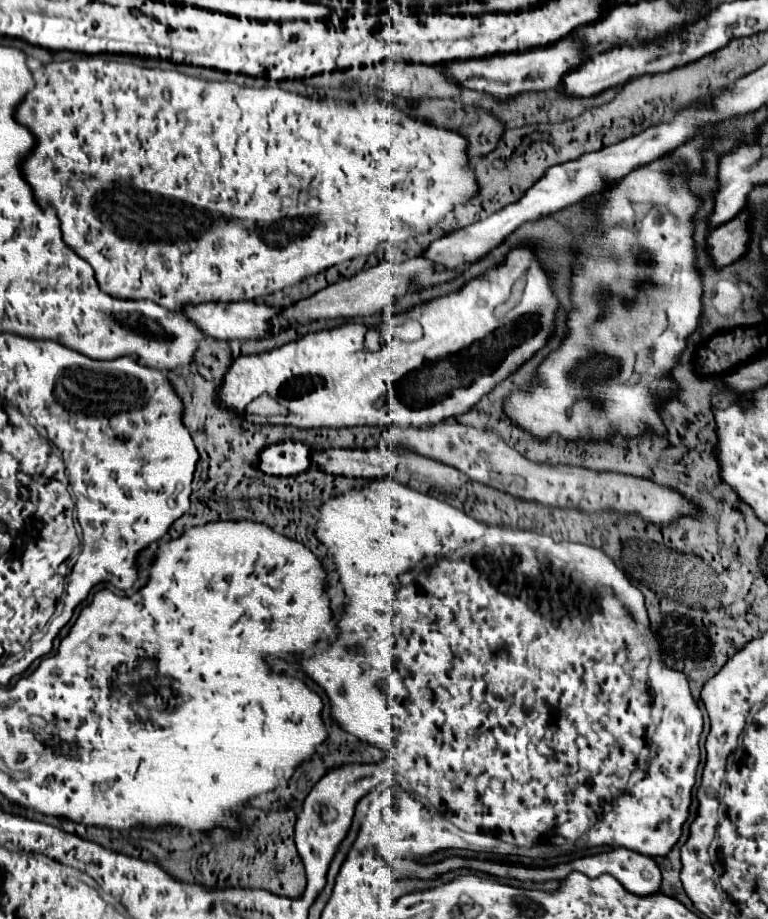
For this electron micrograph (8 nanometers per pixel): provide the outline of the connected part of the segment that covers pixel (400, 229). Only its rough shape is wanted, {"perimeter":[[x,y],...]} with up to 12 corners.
{"perimeter":[[104,55],[15,115],[117,299],[249,301],[477,195],[467,141]]}

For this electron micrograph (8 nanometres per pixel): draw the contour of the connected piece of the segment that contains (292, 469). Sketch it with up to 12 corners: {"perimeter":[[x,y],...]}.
{"perimeter":[[283,441],[261,451],[267,475],[299,475],[311,467],[311,449]]}

